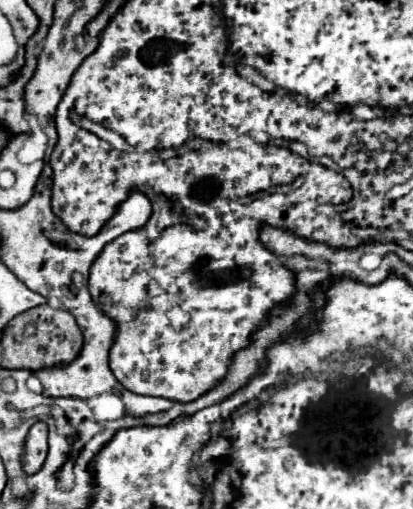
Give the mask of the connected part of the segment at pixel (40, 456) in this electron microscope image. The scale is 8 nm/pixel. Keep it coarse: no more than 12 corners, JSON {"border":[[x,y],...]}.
{"border":[[38,421],[26,435],[22,469],[38,473],[48,453],[48,427]]}

